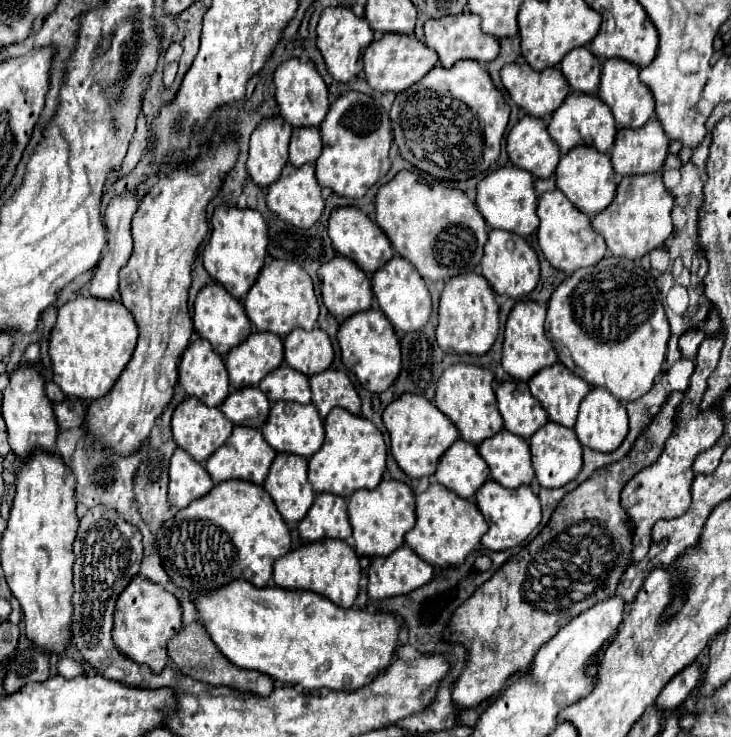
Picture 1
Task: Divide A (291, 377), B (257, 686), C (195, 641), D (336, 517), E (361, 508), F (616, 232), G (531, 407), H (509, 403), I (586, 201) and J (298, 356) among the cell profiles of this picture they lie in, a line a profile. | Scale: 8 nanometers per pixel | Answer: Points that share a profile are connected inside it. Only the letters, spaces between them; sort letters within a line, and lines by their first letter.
A
B C
D
E
F
G H
I
J

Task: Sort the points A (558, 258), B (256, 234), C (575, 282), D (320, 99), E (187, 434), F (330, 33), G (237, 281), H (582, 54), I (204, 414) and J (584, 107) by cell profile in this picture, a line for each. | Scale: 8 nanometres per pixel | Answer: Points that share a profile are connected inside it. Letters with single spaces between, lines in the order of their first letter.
A
B G
C
D
E I
F
H
J

